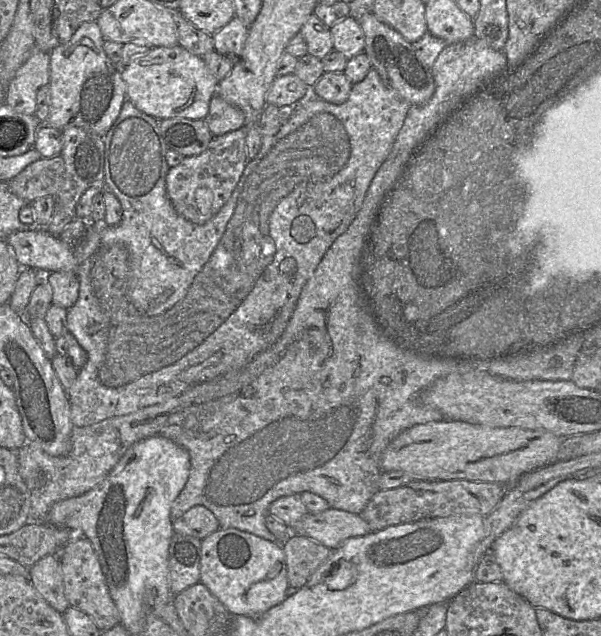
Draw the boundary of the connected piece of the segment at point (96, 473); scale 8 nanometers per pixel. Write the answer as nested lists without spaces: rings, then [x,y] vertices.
[[[472,38],[467,41],[447,44],[438,55],[431,71],[434,78],[435,91],[432,97],[422,105],[410,106],[403,126],[401,127],[391,152],[386,160],[376,172],[364,198],[361,209],[357,213],[351,225],[342,233],[330,246],[322,260],[316,267],[313,274],[307,280],[300,292],[290,319],[278,340],[268,349],[259,353],[247,365],[231,373],[219,376],[213,380],[199,383],[192,386],[178,396],[175,396],[160,404],[142,408],[132,414],[109,418],[96,424],[86,427],[74,427],[71,435],[71,450],[65,456],[52,456],[46,453],[39,445],[32,442],[26,442],[17,451],[17,460],[20,466],[40,467],[47,474],[46,485],[38,490],[30,491],[31,508],[29,512],[28,524],[46,524],[47,514],[53,504],[58,501],[82,496],[96,486],[98,486],[111,473],[126,451],[136,442],[152,436],[165,437],[177,445],[187,450],[190,456],[190,473],[188,480],[174,500],[170,510],[170,516],[174,522],[185,512],[195,506],[203,506],[210,510],[219,522],[220,529],[236,528],[270,542],[277,542],[275,536],[266,527],[265,519],[269,514],[269,506],[277,499],[293,494],[311,492],[324,498],[330,508],[347,511],[350,513],[360,514],[371,498],[379,491],[378,482],[383,473],[381,468],[381,457],[389,443],[397,437],[402,431],[419,424],[426,424],[434,421],[447,420],[443,414],[420,400],[421,392],[435,381],[451,374],[463,374],[472,371],[484,371],[492,377],[508,381],[569,381],[572,379],[574,363],[578,351],[583,344],[584,332],[575,333],[568,338],[547,348],[531,350],[514,355],[497,357],[489,360],[479,359],[454,359],[439,358],[434,356],[424,356],[404,349],[398,346],[394,341],[388,338],[380,328],[376,318],[369,306],[367,297],[361,285],[362,259],[368,244],[371,229],[376,221],[377,214],[392,189],[396,186],[401,178],[406,166],[418,147],[459,107],[461,107],[469,98],[478,91],[487,86],[491,81],[504,74],[509,69],[506,55],[503,51],[496,51],[490,48],[484,41],[478,38]]]

